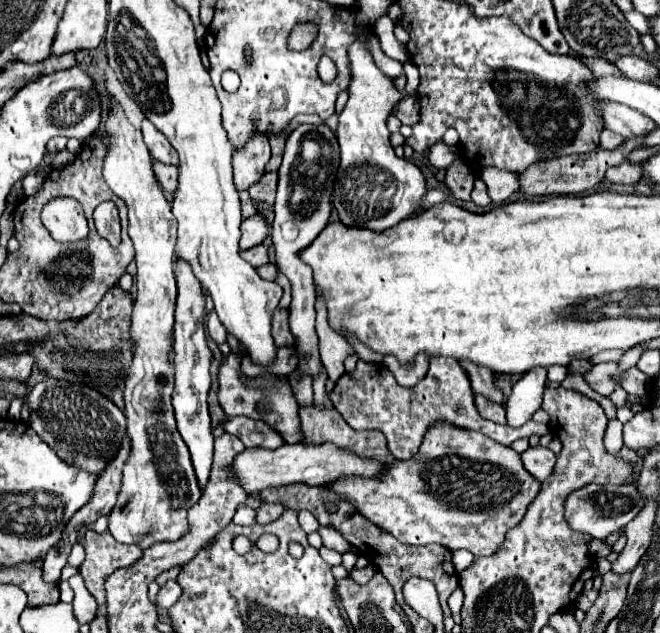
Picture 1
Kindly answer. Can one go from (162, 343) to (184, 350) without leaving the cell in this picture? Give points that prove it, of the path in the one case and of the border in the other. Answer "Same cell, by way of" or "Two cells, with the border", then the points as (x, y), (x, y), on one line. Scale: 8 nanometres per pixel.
Two cells, with the border (178, 291), (176, 309), (174, 314), (174, 352), (172, 357), (172, 362), (174, 363), (175, 378), (175, 388), (172, 394), (173, 404)

